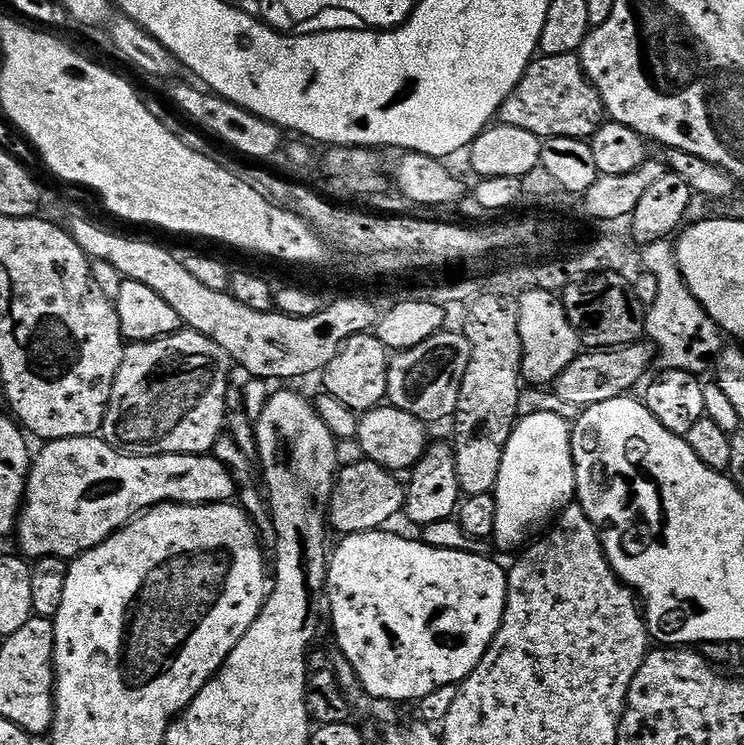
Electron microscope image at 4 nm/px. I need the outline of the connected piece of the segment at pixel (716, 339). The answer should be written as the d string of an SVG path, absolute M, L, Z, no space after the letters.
M668 238L652 240L643 248L643 269L654 275L658 283L656 300L645 311L645 335L657 351L661 350L658 362L663 369L703 375L724 346L722 330L689 290L677 265L675 243Z

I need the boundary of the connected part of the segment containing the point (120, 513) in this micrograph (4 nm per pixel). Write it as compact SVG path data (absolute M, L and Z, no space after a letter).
M99 435L50 440L43 447L37 456L35 453L34 463L28 473L28 491L24 494L24 502L14 529L15 539L20 539L19 551L28 558L56 556L68 562L81 556L83 552L96 548L103 540L108 540L115 532L132 523L137 516L158 504L222 504L231 501L238 492L238 483L231 469L216 460L212 454L129 454L113 448Z

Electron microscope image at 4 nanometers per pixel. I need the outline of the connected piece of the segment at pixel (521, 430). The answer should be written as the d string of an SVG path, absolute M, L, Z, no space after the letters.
M557 413L521 415L517 419L516 429L510 434L510 442L506 442L506 450L502 454L502 470L498 470L494 497L496 517L492 536L498 547L520 550L537 539L556 517L577 499L576 467L572 453L572 424Z

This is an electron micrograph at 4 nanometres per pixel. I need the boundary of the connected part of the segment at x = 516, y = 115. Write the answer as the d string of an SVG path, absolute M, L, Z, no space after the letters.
M577 53L537 55L522 74L518 86L502 102L499 123L530 130L535 136L547 138L578 138L588 140L605 123L604 103L596 85L584 73Z

